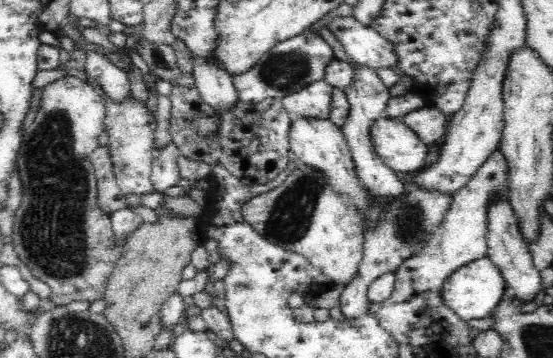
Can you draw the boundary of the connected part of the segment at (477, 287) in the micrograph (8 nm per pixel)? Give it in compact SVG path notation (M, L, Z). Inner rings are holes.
M479 258L458 267L450 273L442 285L442 300L462 320L486 318L498 306L498 302L508 288L501 270L488 258Z

